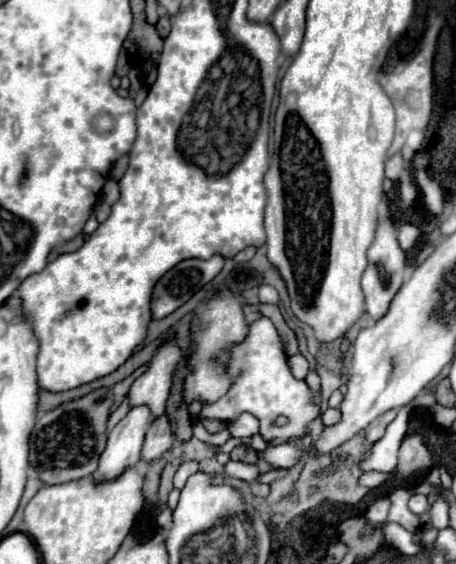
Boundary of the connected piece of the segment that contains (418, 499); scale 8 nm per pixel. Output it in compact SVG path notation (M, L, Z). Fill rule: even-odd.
M423 494L411 496L411 498L409 498L409 510L411 510L413 514L423 514L423 512L427 512L427 510L429 510L427 496L423 496Z

